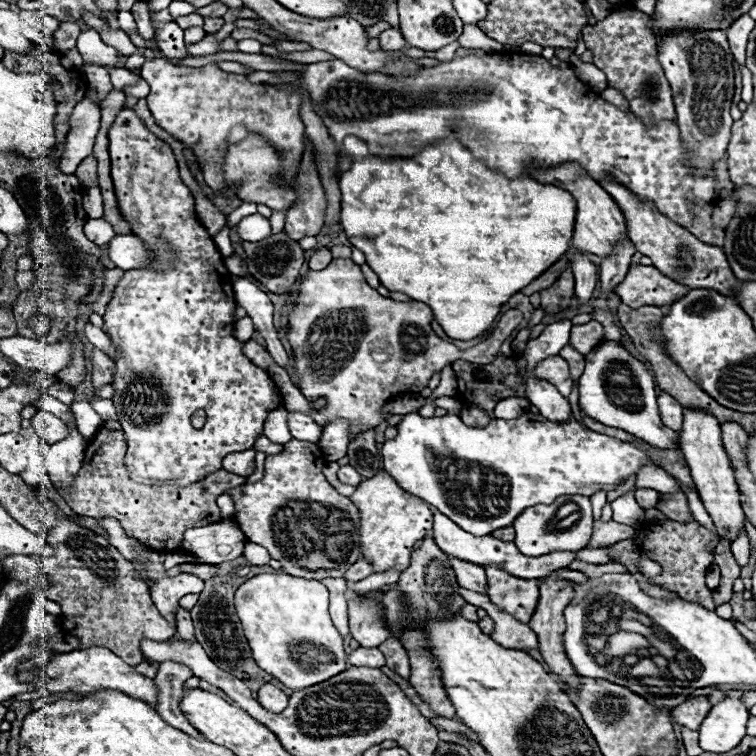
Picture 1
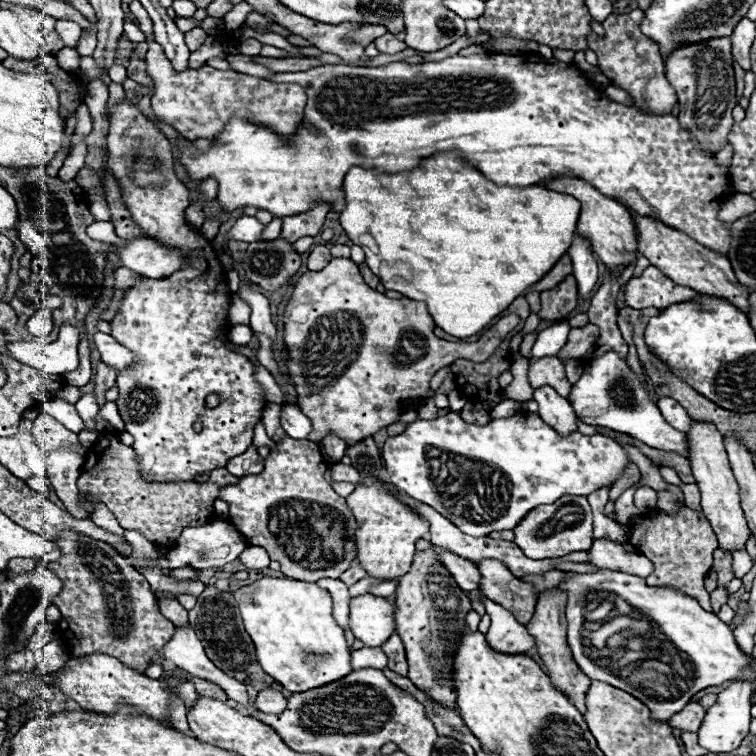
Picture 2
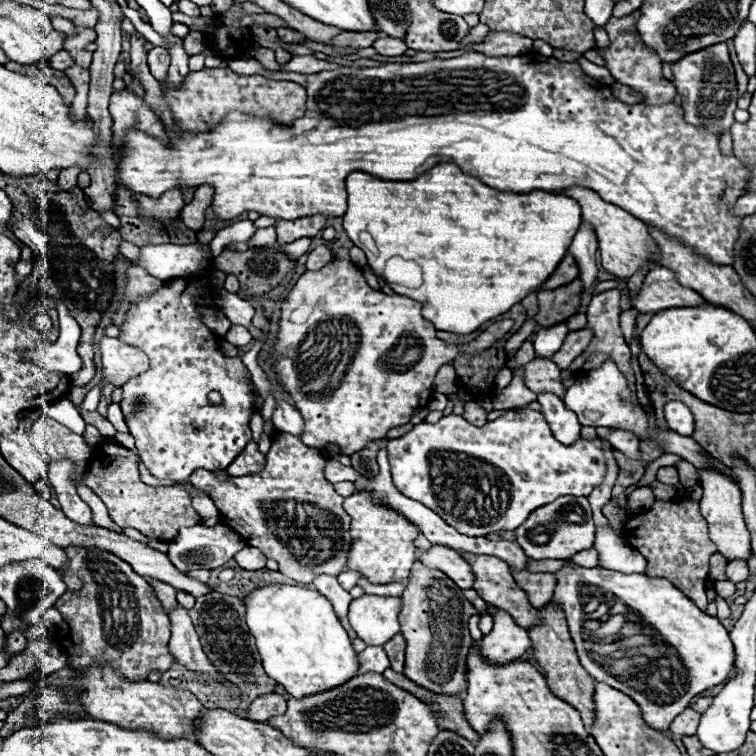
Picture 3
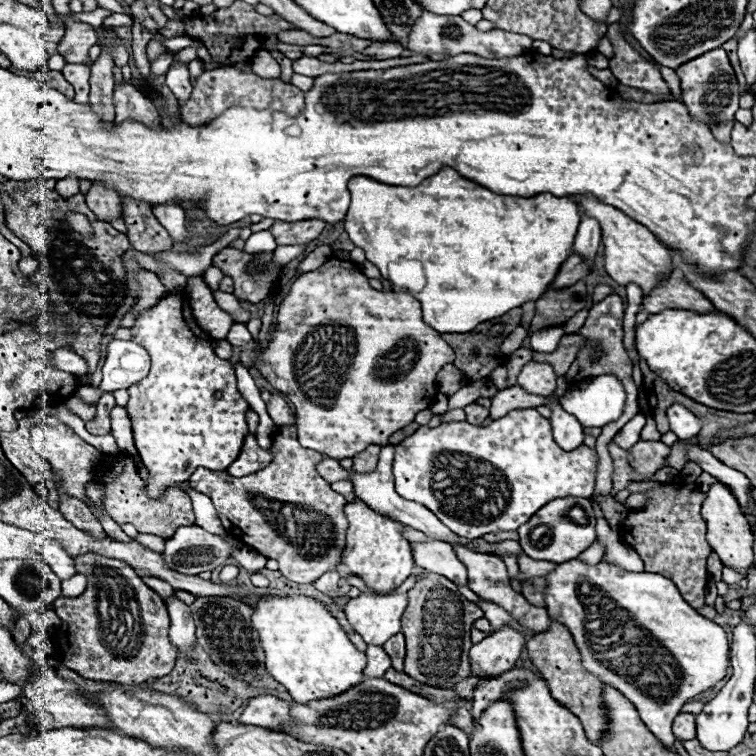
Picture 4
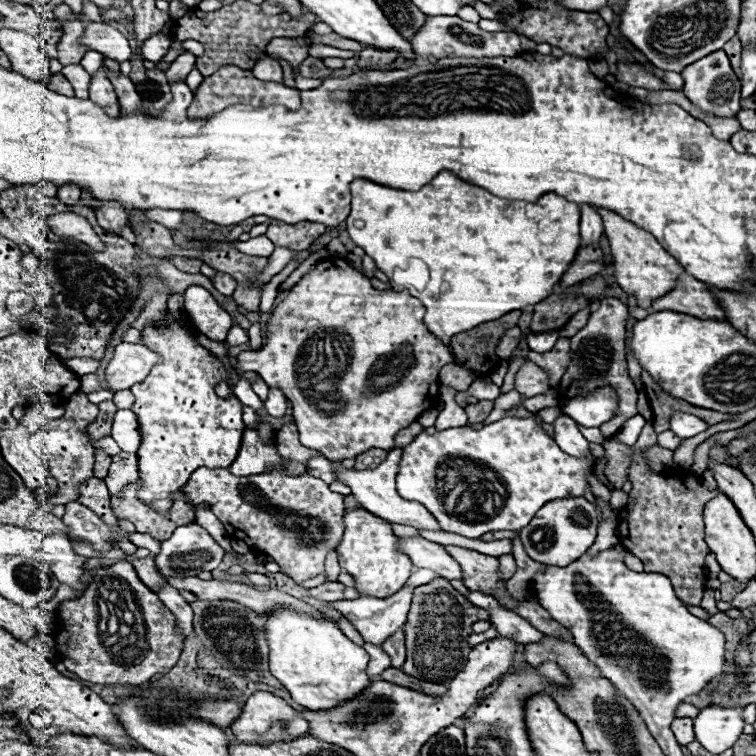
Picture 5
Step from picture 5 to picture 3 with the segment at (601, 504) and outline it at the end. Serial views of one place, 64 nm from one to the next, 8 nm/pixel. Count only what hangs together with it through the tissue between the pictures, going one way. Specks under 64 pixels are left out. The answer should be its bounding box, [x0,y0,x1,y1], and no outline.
[570,548,598,566]

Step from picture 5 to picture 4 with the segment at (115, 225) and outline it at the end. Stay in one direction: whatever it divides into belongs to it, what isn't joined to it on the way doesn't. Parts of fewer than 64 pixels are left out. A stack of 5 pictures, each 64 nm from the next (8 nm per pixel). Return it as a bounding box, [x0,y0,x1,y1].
[86,184,122,222]

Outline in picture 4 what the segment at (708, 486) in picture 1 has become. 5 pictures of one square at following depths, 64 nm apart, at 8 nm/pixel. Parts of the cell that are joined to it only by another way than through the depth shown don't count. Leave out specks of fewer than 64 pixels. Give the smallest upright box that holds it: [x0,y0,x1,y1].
[702,482,754,574]

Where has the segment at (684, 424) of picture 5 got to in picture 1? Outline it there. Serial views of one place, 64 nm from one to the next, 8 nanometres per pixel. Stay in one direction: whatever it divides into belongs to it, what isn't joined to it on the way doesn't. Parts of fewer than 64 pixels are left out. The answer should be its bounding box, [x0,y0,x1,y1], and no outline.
[658,392,684,432]

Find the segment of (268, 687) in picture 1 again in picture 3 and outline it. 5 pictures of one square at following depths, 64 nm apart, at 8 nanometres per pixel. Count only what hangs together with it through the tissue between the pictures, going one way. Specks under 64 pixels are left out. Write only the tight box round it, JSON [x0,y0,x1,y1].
[246,694,286,724]

